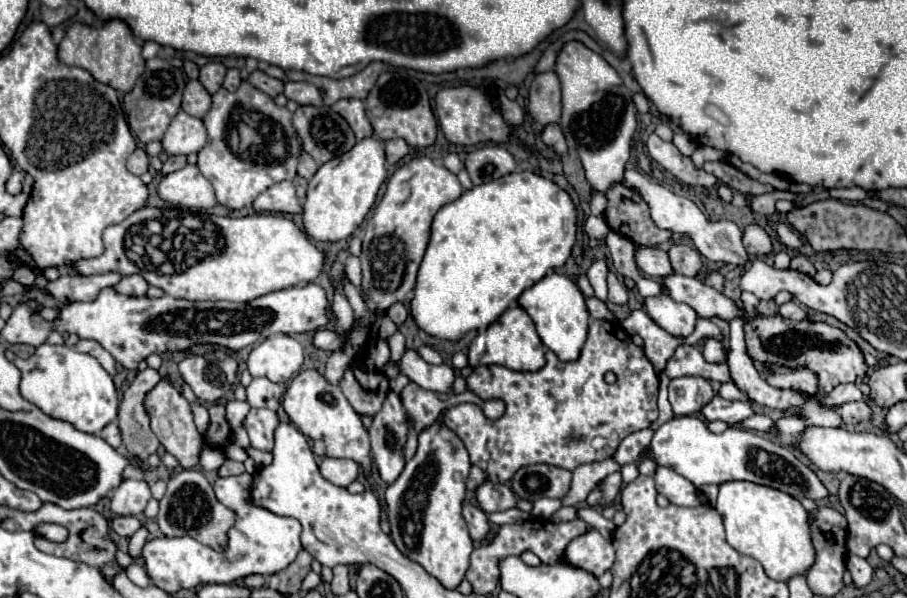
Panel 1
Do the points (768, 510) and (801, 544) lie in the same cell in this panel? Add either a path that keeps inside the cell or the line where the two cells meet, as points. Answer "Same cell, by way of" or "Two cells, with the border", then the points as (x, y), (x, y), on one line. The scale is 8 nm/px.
Same cell, by way of (786, 527)

